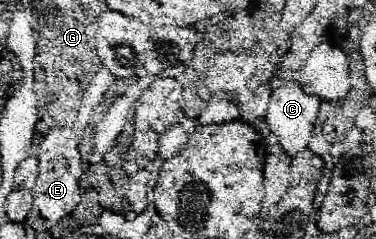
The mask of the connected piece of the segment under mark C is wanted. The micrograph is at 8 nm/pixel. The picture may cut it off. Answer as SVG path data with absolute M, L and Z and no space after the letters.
M283 82L275 90L271 90L269 108L265 114L265 124L271 130L271 134L277 138L277 144L285 150L287 156L293 156L295 152L303 150L315 132L317 124L317 112L321 106L321 98L315 94L307 94L297 82Z

